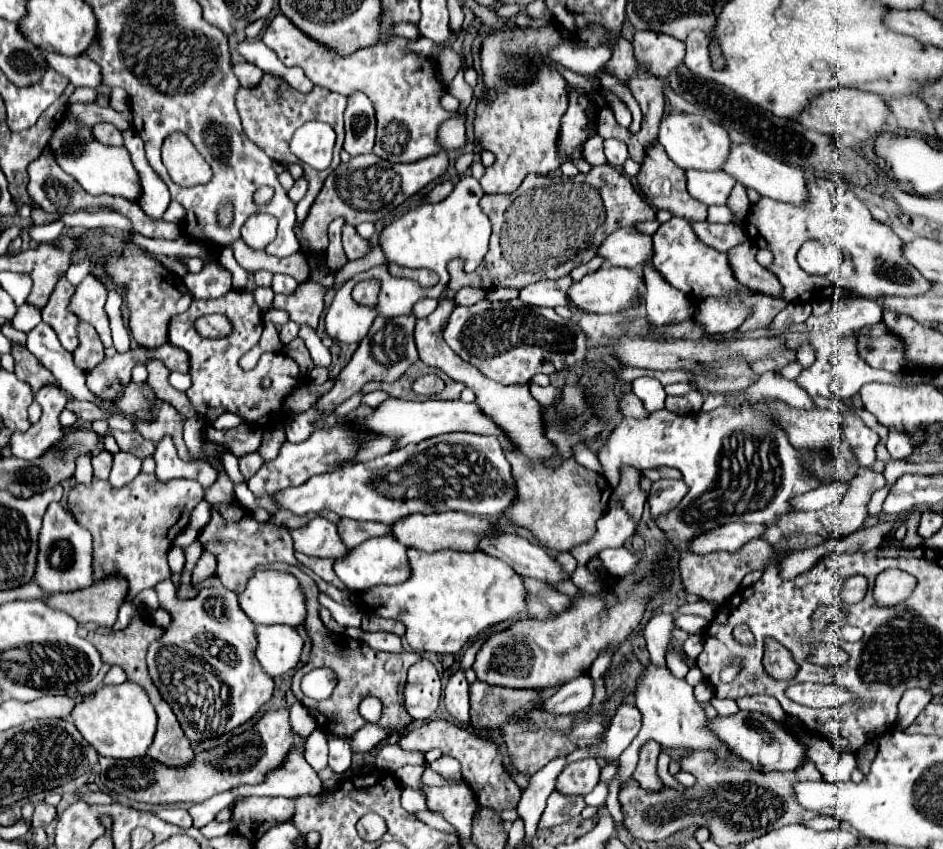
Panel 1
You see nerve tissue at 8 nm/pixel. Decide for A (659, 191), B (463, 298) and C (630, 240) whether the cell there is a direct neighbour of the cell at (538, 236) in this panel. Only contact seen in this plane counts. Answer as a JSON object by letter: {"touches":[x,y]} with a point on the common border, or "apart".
{"A":{"touches":[643,195]},"B":{"touches":[474,287]},"C":{"touches":[610,234]}}

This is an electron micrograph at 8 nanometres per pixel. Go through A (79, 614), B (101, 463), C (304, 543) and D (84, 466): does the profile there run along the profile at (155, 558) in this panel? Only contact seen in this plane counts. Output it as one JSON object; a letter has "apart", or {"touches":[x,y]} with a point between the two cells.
{"A":{"touches":[120,577]},"B":{"touches":[100,478]},"C":"apart","D":{"touches":[85,483]}}

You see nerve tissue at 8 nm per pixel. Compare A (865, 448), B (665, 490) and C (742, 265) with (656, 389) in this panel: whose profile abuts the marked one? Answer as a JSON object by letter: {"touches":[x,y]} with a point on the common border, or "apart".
{"A":"apart","B":"apart","C":"apart"}

